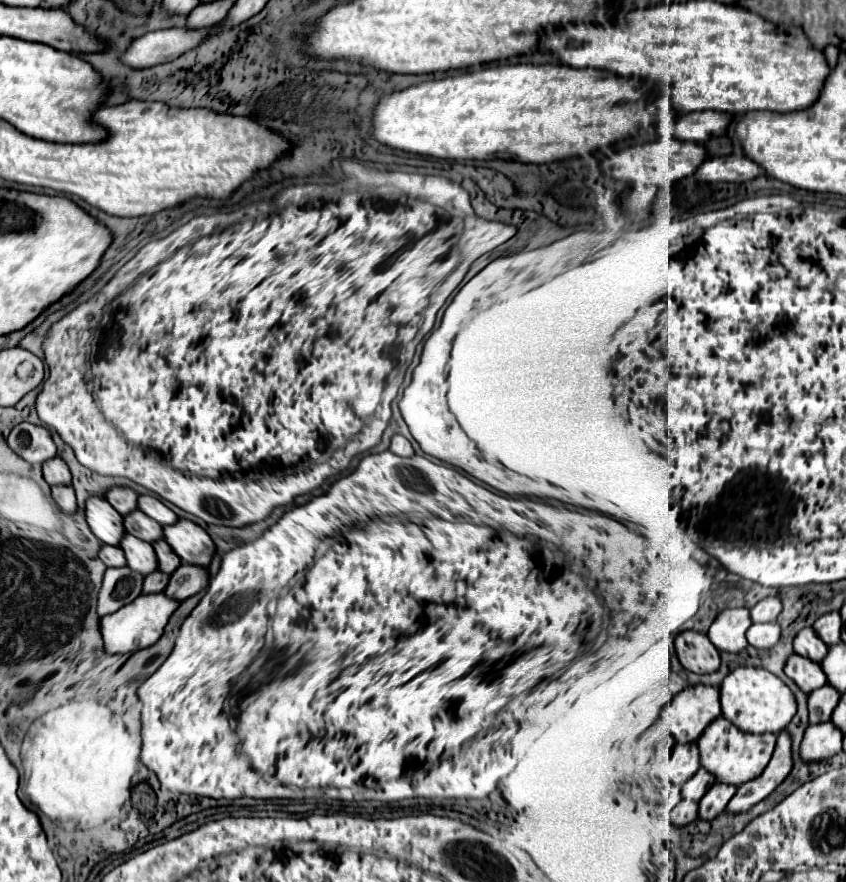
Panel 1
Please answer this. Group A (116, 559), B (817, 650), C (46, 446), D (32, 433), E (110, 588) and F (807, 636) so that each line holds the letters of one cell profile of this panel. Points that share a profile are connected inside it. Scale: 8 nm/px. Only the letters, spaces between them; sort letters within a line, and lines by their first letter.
A
B F
C D
E

